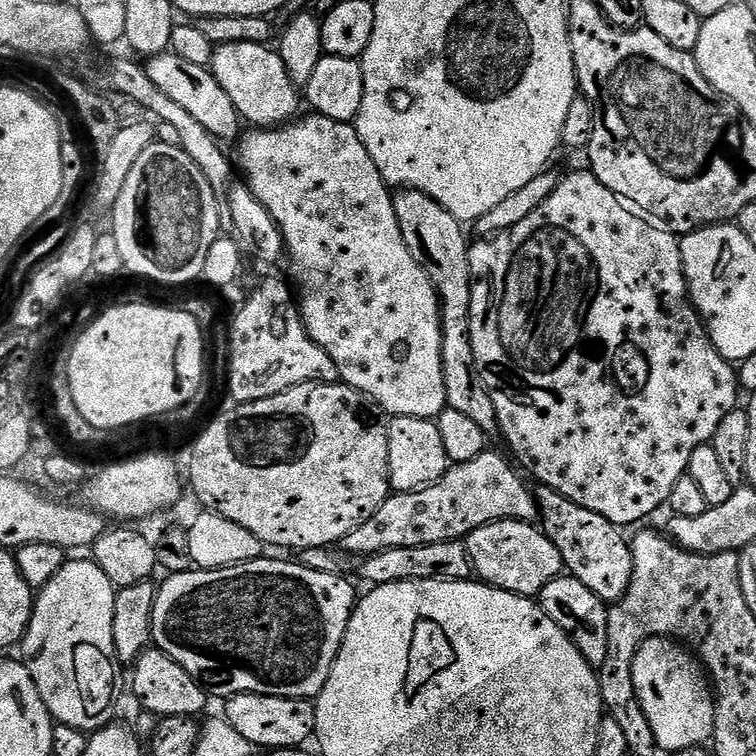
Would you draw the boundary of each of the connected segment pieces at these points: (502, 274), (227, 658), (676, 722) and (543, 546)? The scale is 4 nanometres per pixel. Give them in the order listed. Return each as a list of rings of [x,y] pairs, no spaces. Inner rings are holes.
[[[591,170],[583,171],[572,172],[565,180],[561,179],[550,198],[546,198],[534,214],[522,218],[518,226],[477,239],[469,247],[472,271],[470,343],[474,346],[474,359],[478,361],[478,374],[482,374],[486,390],[490,390],[494,410],[498,410],[499,435],[508,442],[515,463],[533,481],[540,480],[536,482],[543,487],[558,490],[558,494],[578,502],[578,506],[586,506],[586,510],[594,510],[594,514],[602,514],[602,518],[610,522],[627,526],[654,515],[660,507],[663,509],[667,505],[670,490],[674,490],[678,478],[687,473],[690,454],[694,454],[698,445],[711,441],[714,430],[718,430],[718,422],[738,406],[736,395],[741,395],[742,389],[733,361],[718,354],[688,295],[688,280],[684,276],[682,250],[676,233],[650,226],[646,218],[630,214],[627,204],[606,190]]]
[[[268,559],[251,560],[245,564],[235,564],[229,568],[219,568],[209,572],[193,570],[182,574],[171,574],[167,577],[168,581],[164,585],[161,583],[156,589],[154,618],[152,619],[152,639],[155,647],[170,654],[170,658],[174,658],[174,662],[178,662],[178,666],[182,666],[182,670],[186,670],[199,684],[203,684],[213,697],[227,698],[249,692],[250,694],[266,694],[267,696],[315,698],[319,696],[322,686],[326,686],[326,682],[330,678],[330,670],[338,658],[338,650],[346,638],[348,623],[358,603],[358,591],[356,592],[355,586],[347,580],[347,575],[310,570],[299,562],[291,564],[288,560]]]
[[[655,636],[647,640],[634,658],[634,690],[654,730],[657,749],[675,754],[686,746],[704,746],[716,731],[714,688],[704,677],[705,669],[675,639]]]
[[[499,520],[478,526],[466,537],[473,573],[492,588],[501,588],[519,596],[539,597],[542,589],[564,571],[558,546],[535,523],[526,520]]]

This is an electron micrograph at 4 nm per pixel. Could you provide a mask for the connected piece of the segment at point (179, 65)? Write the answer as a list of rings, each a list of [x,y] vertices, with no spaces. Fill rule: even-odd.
[[[170,50],[159,52],[147,59],[145,69],[150,80],[162,90],[166,97],[182,106],[209,133],[220,142],[226,140],[235,141],[241,133],[242,117],[236,111],[234,102],[230,102],[230,97],[226,90],[218,84],[209,67],[198,66],[197,63],[190,62],[189,59],[182,58]]]

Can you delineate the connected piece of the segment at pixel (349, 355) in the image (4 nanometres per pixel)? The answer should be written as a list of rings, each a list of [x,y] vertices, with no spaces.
[[[307,114],[308,116],[301,115],[299,118],[293,119],[291,122],[285,122],[279,126],[256,126],[248,132],[245,131],[239,137],[238,145],[240,149],[237,150],[236,156],[240,159],[240,166],[238,168],[244,171],[243,179],[249,190],[253,192],[260,200],[262,206],[266,208],[273,216],[274,222],[281,230],[282,238],[284,239],[284,246],[286,249],[287,263],[292,263],[292,276],[294,281],[295,291],[298,293],[298,307],[300,315],[304,317],[304,325],[314,342],[318,342],[318,346],[322,346],[330,358],[334,358],[334,362],[340,371],[340,380],[343,383],[349,384],[351,388],[356,388],[359,392],[363,392],[365,396],[376,401],[376,405],[380,408],[381,412],[387,414],[389,417],[405,416],[406,418],[426,418],[427,420],[435,420],[445,408],[448,407],[448,399],[446,398],[446,382],[442,376],[442,326],[440,325],[440,295],[436,292],[436,287],[432,284],[432,279],[426,274],[424,267],[418,263],[415,258],[410,254],[410,250],[406,246],[406,242],[402,238],[402,230],[398,226],[398,218],[394,214],[394,206],[392,205],[392,192],[390,185],[382,178],[382,174],[378,170],[378,166],[374,166],[374,158],[370,158],[370,154],[366,154],[366,146],[362,146],[362,138],[358,138],[355,127],[352,124],[343,124],[342,122],[334,122],[334,118],[326,118],[325,116],[317,116],[315,114]]]

